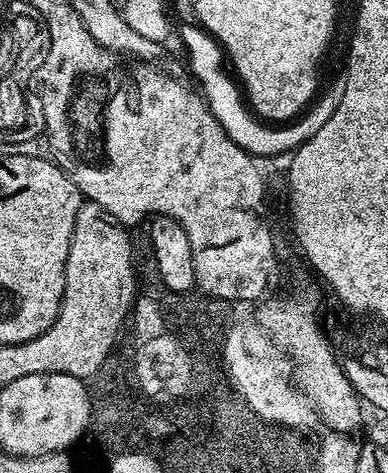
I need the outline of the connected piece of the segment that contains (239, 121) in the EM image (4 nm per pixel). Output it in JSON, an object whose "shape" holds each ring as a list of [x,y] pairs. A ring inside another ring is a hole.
{"shape":[[[184,23],[180,29],[182,29],[181,40],[189,56],[189,66],[202,88],[200,91],[204,102],[210,108],[211,115],[221,124],[235,144],[253,155],[279,155],[298,149],[301,143],[324,127],[325,122],[337,110],[337,105],[344,95],[343,82],[336,80],[327,90],[325,88],[304,114],[295,121],[282,126],[267,125],[250,112],[238,83],[229,72],[229,75],[227,74],[225,52],[216,39],[194,23]]]}

